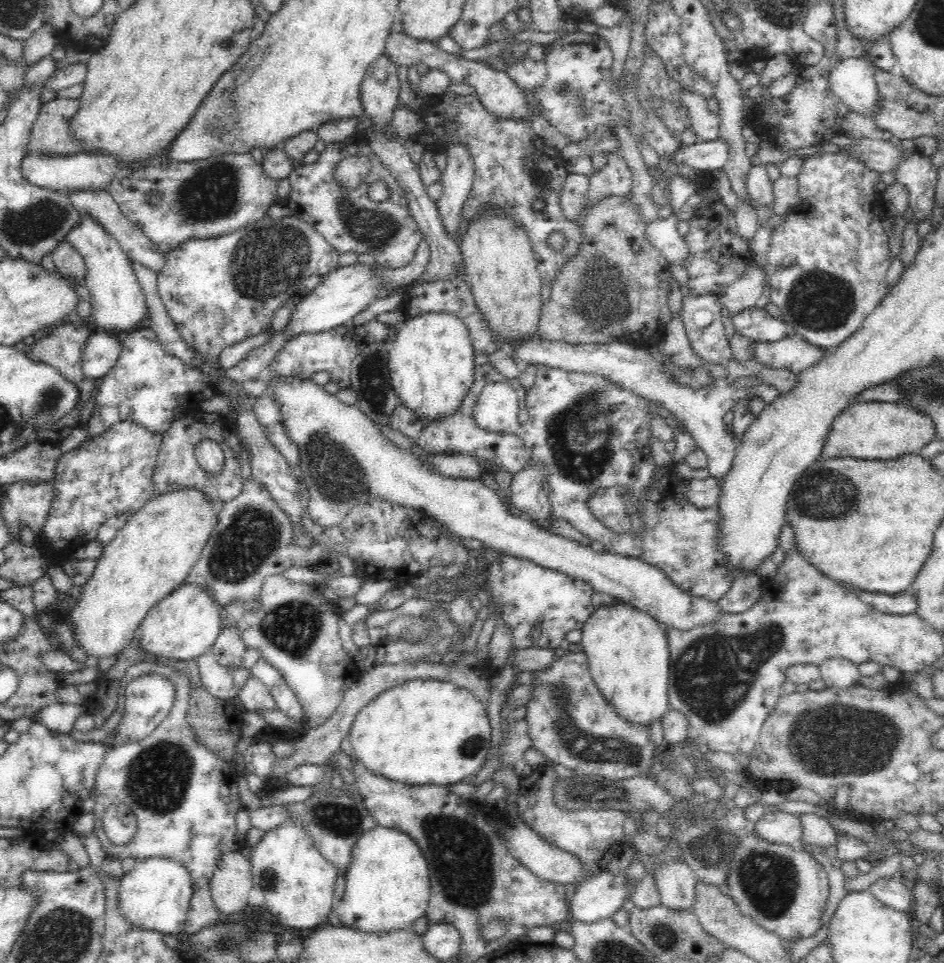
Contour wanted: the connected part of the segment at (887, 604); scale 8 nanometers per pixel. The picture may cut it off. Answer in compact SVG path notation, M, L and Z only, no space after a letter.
M840 580L836 581L839 586L851 590L865 604L872 606L874 611L882 612L890 615L906 615L915 613L918 610L918 599L916 596L898 592L896 594L883 594L878 592L865 592Z

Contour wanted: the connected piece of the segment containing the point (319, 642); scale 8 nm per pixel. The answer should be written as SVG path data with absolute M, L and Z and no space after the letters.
M283 575L264 578L261 587L260 609L257 612L246 611L244 603L231 601L222 609L222 628L236 625L240 639L247 648L260 652L260 657L271 664L284 677L286 684L294 691L301 708L304 710L304 727L318 728L335 715L345 692L357 679L360 668L350 659L344 650L338 635L338 607L330 606L317 585L295 584Z

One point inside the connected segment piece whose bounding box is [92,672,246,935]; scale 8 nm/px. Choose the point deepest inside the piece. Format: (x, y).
(185, 798)

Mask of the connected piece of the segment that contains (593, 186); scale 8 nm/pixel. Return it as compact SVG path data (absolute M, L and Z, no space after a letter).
M612 150L612 152L608 152L607 164L604 168L591 175L589 180L586 212L596 200L600 200L608 194L617 194L618 196L629 194L632 182L634 182L634 175L620 152Z

